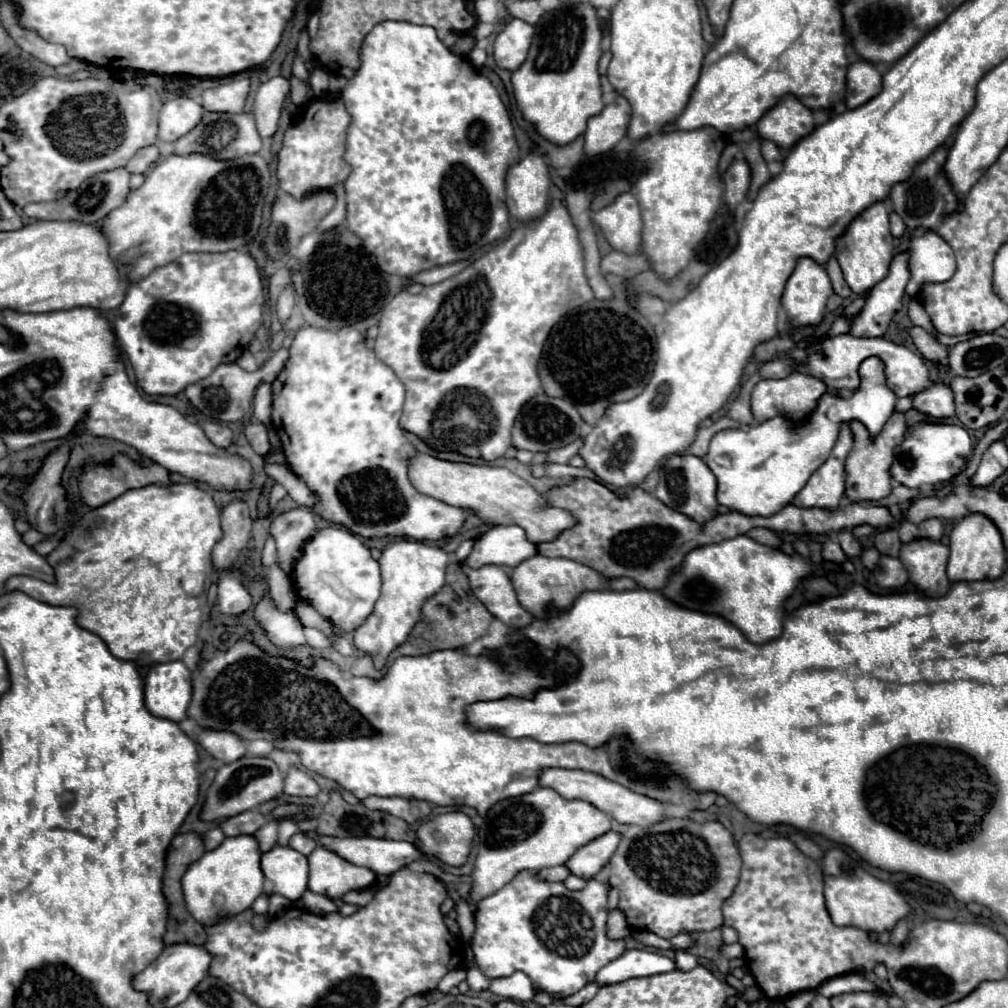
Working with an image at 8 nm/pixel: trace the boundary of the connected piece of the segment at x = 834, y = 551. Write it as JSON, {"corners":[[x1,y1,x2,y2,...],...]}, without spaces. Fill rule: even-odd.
{"corners":[[827,540,825,544,823,544,823,560,827,560,827,562,839,562,839,560,843,560,843,550,841,550,841,546,837,546,837,542,833,542,833,540]]}

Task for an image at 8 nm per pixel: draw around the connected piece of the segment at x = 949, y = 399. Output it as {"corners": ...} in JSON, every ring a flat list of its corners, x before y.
{"corners":[[931,384,931,388,913,396,913,408,929,418,951,418,953,410,953,392,947,384]]}

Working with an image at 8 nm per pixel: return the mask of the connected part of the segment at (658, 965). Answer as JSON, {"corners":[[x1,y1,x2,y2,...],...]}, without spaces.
{"corners":[[627,950,621,958,609,962,605,968,599,970,597,974,597,984,617,984,629,978,641,978,641,976,653,976,653,974,663,974,675,970,675,960,659,954,659,952,649,952,649,950]]}

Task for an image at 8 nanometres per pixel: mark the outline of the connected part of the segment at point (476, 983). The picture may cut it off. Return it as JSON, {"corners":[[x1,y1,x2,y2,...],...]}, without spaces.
{"corners":[[471,966,471,968,467,968,467,984,471,990,481,992,481,990,489,988,489,978,485,978,475,966]]}

